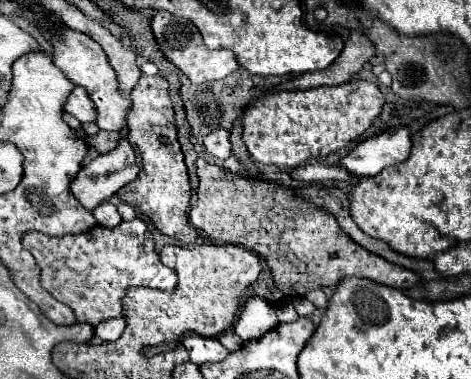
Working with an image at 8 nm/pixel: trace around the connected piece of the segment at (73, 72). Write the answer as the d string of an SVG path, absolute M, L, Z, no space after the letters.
M63 27L63 35L57 37L51 33L51 37L47 37L49 43L53 43L55 47L55 65L59 69L63 69L63 73L75 83L75 85L81 85L87 89L91 101L95 103L97 107L97 125L99 129L105 129L105 131L121 131L127 127L127 115L131 111L131 101L129 97L119 89L119 83L117 83L117 75L113 71L113 67L109 65L107 61L107 55L103 53L103 49L85 33L79 33L79 31L73 31L69 27Z

